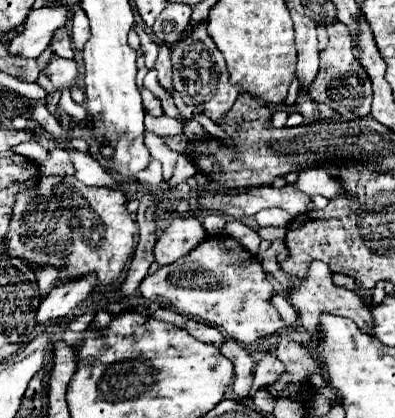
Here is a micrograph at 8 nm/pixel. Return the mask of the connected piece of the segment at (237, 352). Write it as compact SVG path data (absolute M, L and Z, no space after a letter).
M224 341L220 347L222 355L226 355L234 363L234 393L238 399L246 397L252 389L252 369L254 369L254 357L236 341Z

